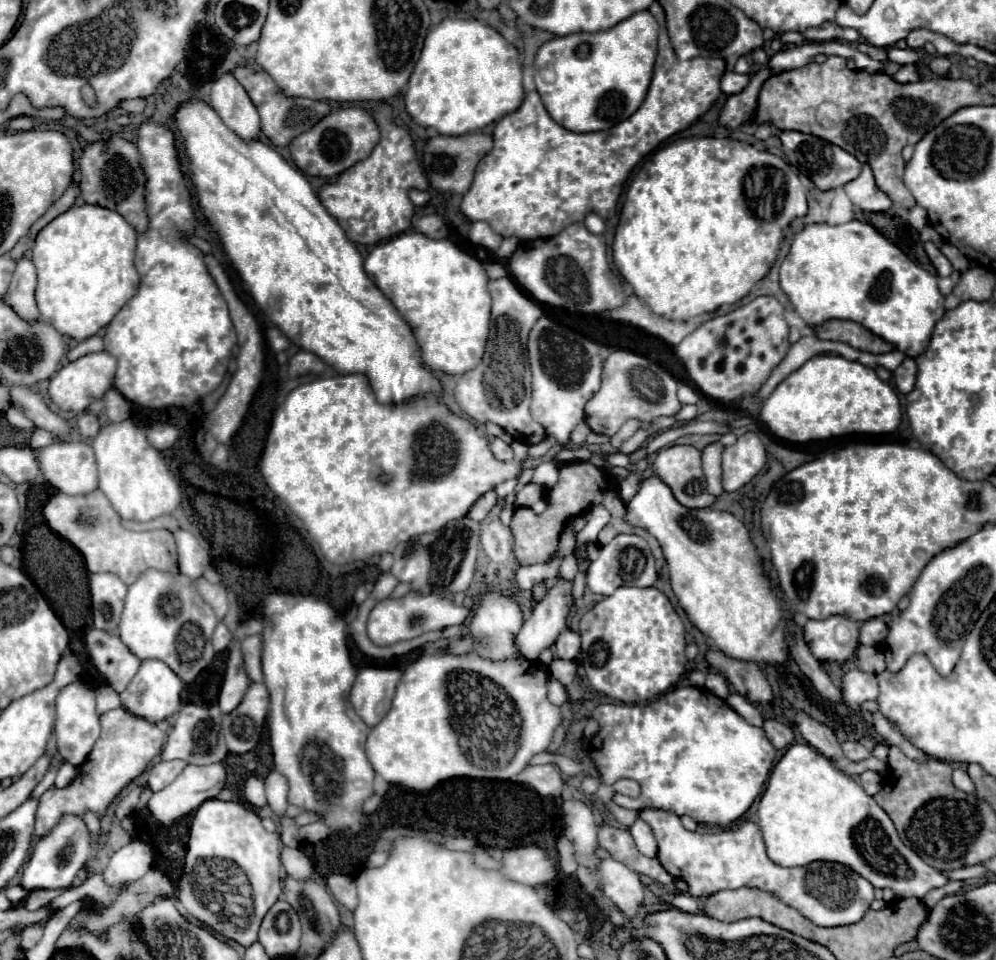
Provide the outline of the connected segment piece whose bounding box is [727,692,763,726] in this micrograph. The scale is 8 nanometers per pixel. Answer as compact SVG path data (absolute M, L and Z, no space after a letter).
M729 694L727 696L727 704L735 710L735 712L739 712L743 718L747 718L747 722L751 722L753 726L761 726L763 724L763 718L761 718L761 714L759 714L759 710L747 700L747 698L743 698L741 694Z

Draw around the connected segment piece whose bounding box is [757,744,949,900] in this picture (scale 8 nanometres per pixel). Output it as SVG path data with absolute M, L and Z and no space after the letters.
M791 744L771 772L767 788L759 800L759 826L765 838L769 858L779 866L805 866L813 860L831 860L851 866L875 888L891 888L897 898L923 898L929 890L941 888L949 878L937 868L925 864L919 854L907 848L887 812L869 796L849 774L841 772L829 758L809 744Z

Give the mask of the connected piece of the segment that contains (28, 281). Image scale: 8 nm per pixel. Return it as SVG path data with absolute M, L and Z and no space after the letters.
M29 258L17 260L17 270L13 272L13 278L7 290L7 304L25 322L39 320L39 310L35 304L35 284L37 284L37 274L35 274L33 262Z

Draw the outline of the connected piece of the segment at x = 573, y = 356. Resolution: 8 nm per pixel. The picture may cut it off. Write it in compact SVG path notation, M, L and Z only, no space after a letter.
M541 316L529 332L527 354L533 374L531 416L563 446L569 444L571 430L583 420L585 402L599 390L603 358L601 350L597 348L601 346L581 334L571 332L547 316Z

